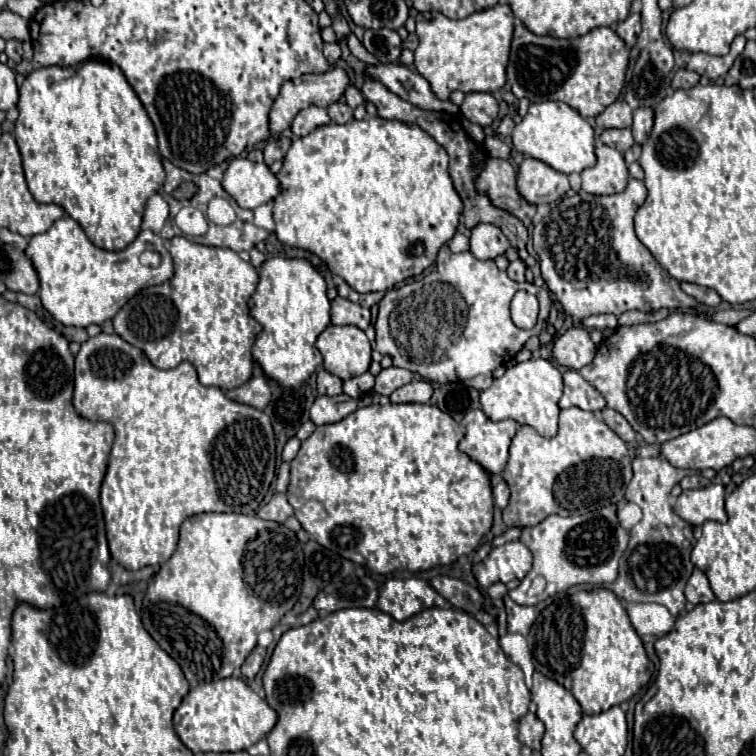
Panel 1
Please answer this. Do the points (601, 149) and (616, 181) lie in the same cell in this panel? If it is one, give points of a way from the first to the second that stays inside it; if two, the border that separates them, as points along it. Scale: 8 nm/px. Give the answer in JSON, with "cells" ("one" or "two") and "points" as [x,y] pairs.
{"cells":"one","points":[[619,171],[617,180]]}

